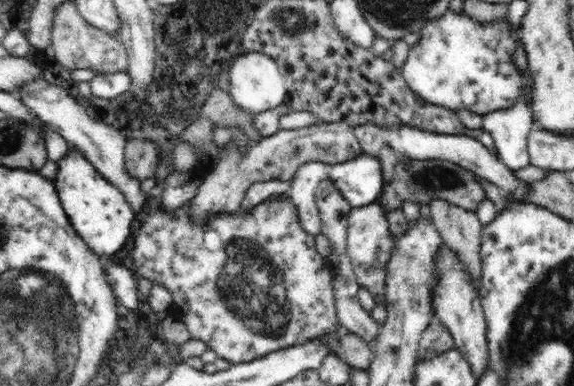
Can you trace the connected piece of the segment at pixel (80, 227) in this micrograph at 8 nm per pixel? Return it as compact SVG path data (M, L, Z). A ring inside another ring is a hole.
M69 148L65 159L57 161L54 178L57 196L73 229L84 239L84 242L98 255L112 257L119 251L129 236L133 235L131 227L136 215L116 185L102 177L97 169L77 149Z

